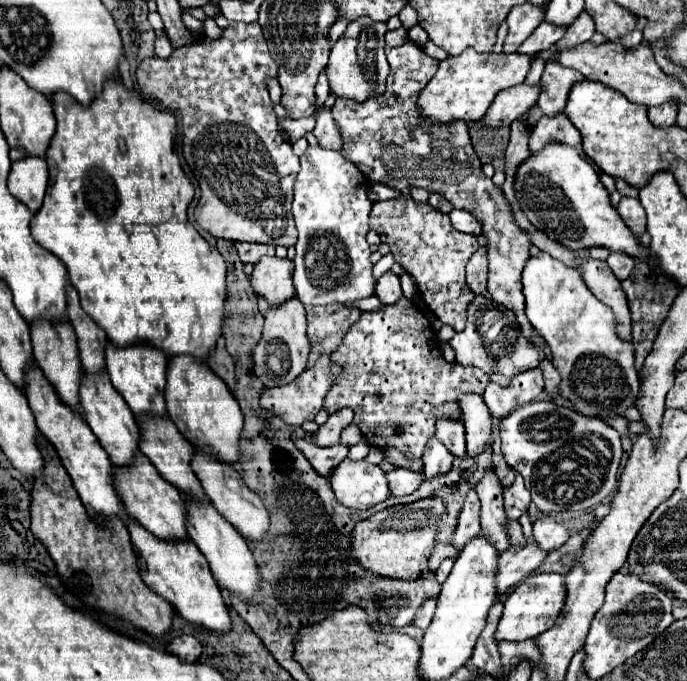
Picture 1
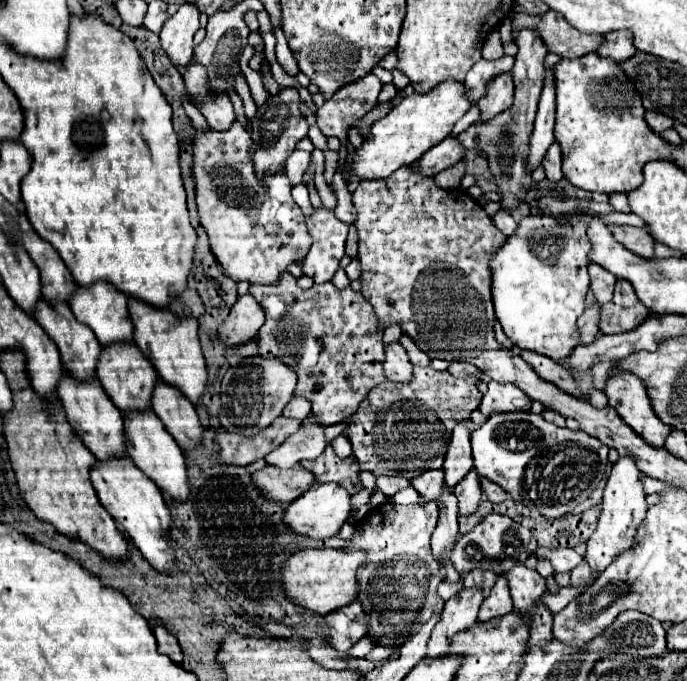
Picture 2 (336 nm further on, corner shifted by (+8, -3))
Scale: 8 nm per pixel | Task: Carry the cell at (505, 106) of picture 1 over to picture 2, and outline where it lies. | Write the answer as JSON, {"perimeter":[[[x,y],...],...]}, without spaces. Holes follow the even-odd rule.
{"perimeter":[[[450,136],[444,142],[440,142],[440,146],[432,146],[428,154],[422,154],[416,166],[420,174],[436,176],[438,172],[454,166],[462,156],[464,156],[464,148],[460,146],[460,142],[454,136]]]}

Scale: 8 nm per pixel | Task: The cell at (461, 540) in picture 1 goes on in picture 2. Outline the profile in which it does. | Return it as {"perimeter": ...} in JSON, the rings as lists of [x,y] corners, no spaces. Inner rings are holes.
{"perimeter":[[[474,570],[470,574],[464,574],[464,586],[466,588],[480,588],[484,598],[490,594],[494,582],[496,582],[496,574],[488,572],[488,570]]]}

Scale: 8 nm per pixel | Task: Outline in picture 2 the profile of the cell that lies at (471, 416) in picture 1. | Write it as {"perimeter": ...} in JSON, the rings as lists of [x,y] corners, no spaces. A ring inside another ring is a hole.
{"perimeter":[[[470,470],[468,476],[454,486],[454,494],[460,502],[460,514],[462,516],[474,514],[478,510],[480,502],[484,500],[484,494],[482,494],[482,488],[480,488],[480,480],[478,480],[476,470]]]}

